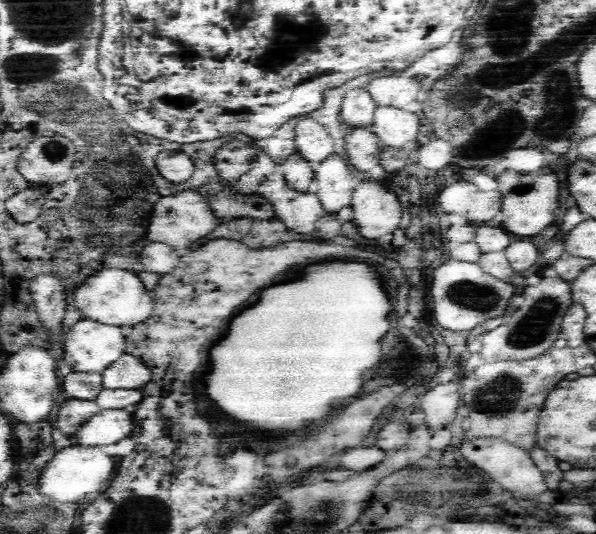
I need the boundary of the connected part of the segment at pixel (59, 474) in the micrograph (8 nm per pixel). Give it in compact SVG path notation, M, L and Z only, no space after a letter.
M65 445L65 449L61 449L47 463L47 467L41 475L41 493L49 495L51 499L57 499L57 501L79 501L79 499L87 497L87 495L83 495L83 489L87 491L87 487L89 487L89 491L103 493L103 489L99 489L99 485L109 483L113 479L113 473L115 473L115 463L109 455L103 453L101 447L81 447L81 445L69 447L69 445Z

